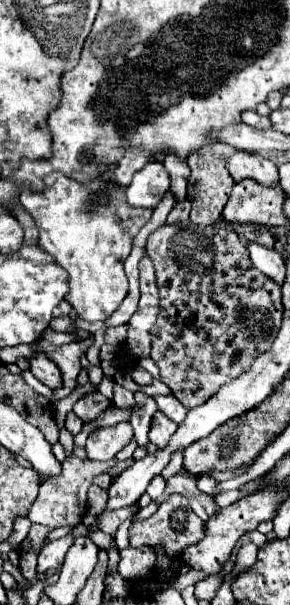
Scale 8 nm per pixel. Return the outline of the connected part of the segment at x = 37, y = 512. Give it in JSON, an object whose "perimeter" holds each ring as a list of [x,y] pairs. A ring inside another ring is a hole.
{"perimeter":[[[71,453],[63,461],[63,475],[59,475],[59,479],[49,479],[41,485],[39,495],[37,495],[35,503],[31,505],[31,511],[27,513],[27,517],[33,523],[45,525],[49,529],[57,529],[57,527],[65,527],[65,525],[79,525],[81,517],[85,513],[87,489],[91,487],[91,479],[99,473],[105,473],[113,465],[115,465],[115,461],[107,461],[107,463],[89,461],[89,459],[79,459],[75,453]]]}

